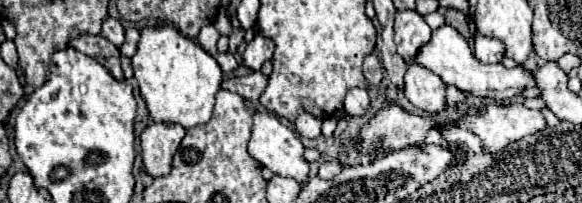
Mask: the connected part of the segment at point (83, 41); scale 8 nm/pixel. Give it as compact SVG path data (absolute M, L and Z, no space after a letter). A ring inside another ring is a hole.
M82 34L78 38L72 38L68 44L72 48L96 58L98 62L102 62L102 66L106 66L114 74L114 78L124 78L124 74L120 70L120 50L110 40L106 40L104 36Z

